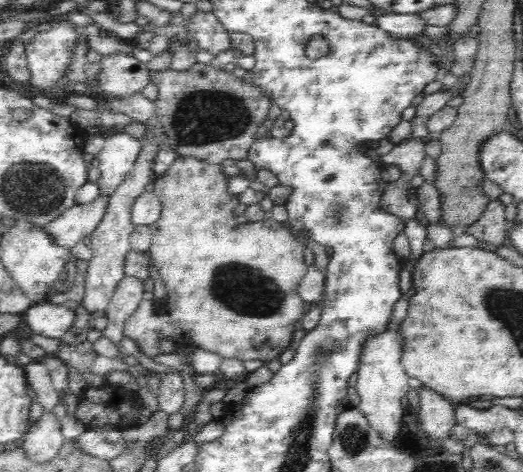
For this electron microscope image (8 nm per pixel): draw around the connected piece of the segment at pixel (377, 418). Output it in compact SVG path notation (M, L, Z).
M393 326L383 334L372 336L366 344L362 355L362 363L357 371L357 388L360 395L359 410L365 415L371 428L374 428L382 440L394 443L400 433L404 407L400 401L409 394L408 374L401 365L402 335Z

